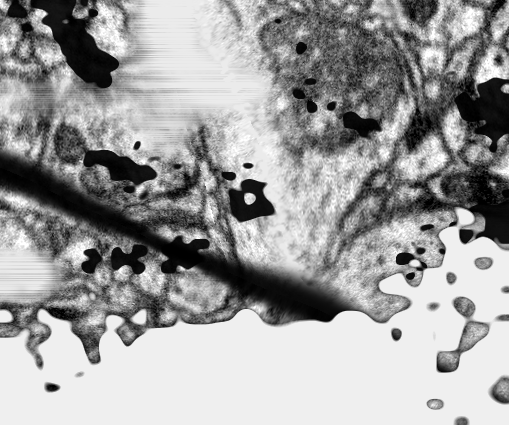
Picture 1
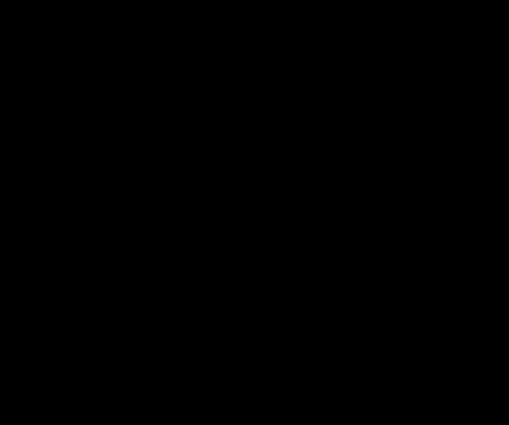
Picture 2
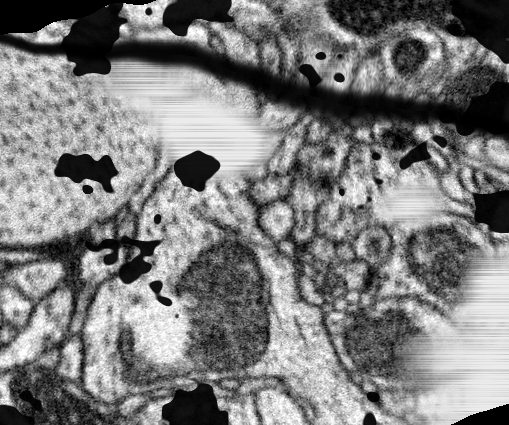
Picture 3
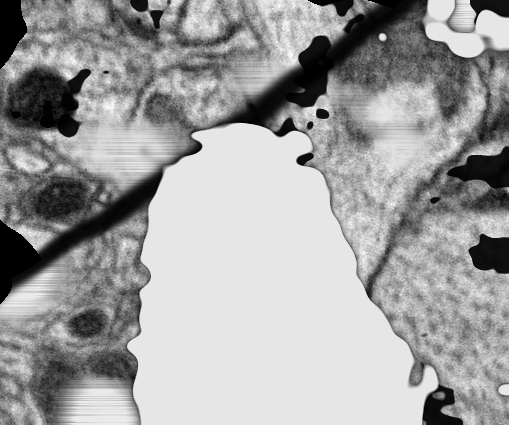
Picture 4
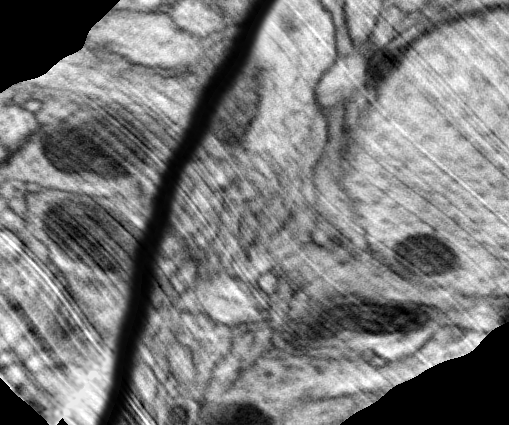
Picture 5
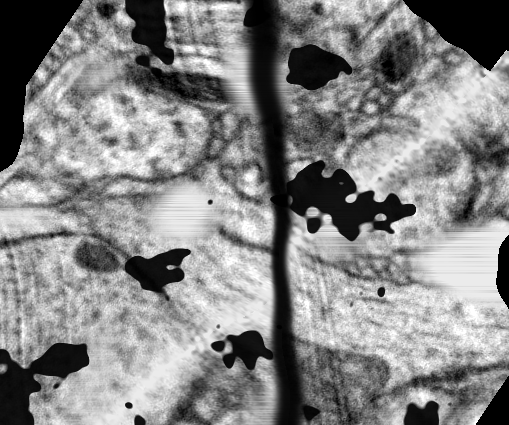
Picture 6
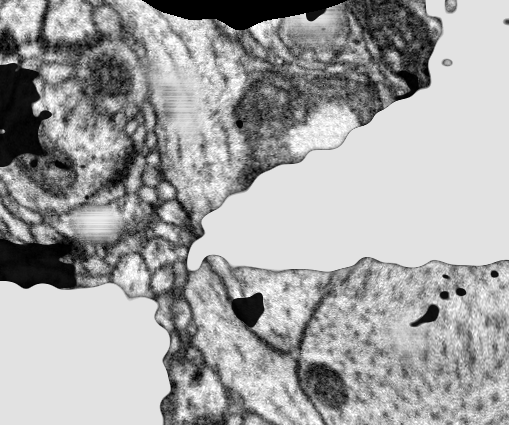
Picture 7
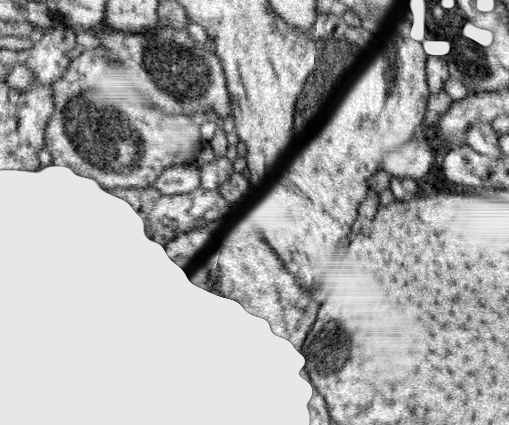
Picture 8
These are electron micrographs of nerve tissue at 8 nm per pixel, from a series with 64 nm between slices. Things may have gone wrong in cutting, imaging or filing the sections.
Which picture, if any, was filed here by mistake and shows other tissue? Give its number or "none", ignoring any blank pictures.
none

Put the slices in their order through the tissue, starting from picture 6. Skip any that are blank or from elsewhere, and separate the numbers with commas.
6, 1, 4, 7, 8, 3, 5

